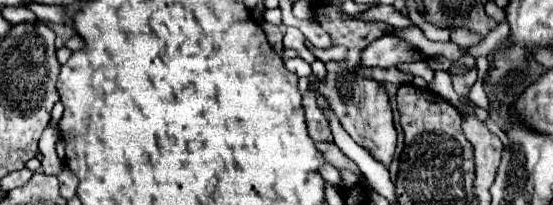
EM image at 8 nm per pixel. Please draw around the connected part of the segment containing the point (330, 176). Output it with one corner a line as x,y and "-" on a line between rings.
324,163
324,165
322,165
320,175
322,175
322,177
328,181
328,183
332,183
334,187
340,187
340,183
342,183
338,169
336,169
334,165
330,165
330,163

